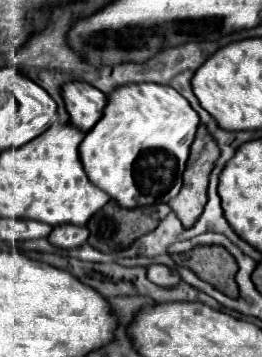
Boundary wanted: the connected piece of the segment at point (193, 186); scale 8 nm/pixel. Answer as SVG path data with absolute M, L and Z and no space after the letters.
M200 125L196 139L190 147L188 167L184 171L184 185L180 193L168 203L186 229L190 229L196 223L196 219L200 217L206 205L208 175L218 157L220 157L220 149L216 141L210 137L206 127Z

